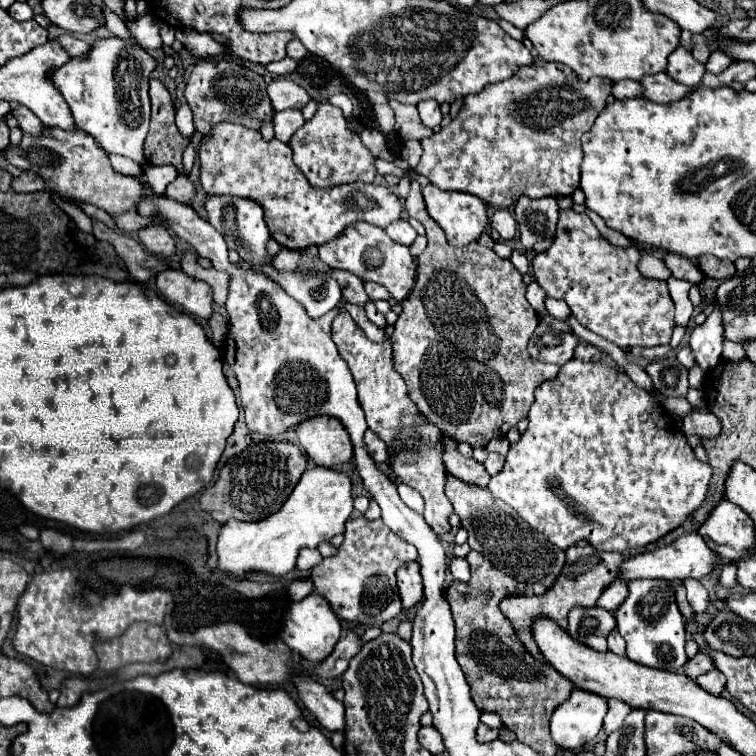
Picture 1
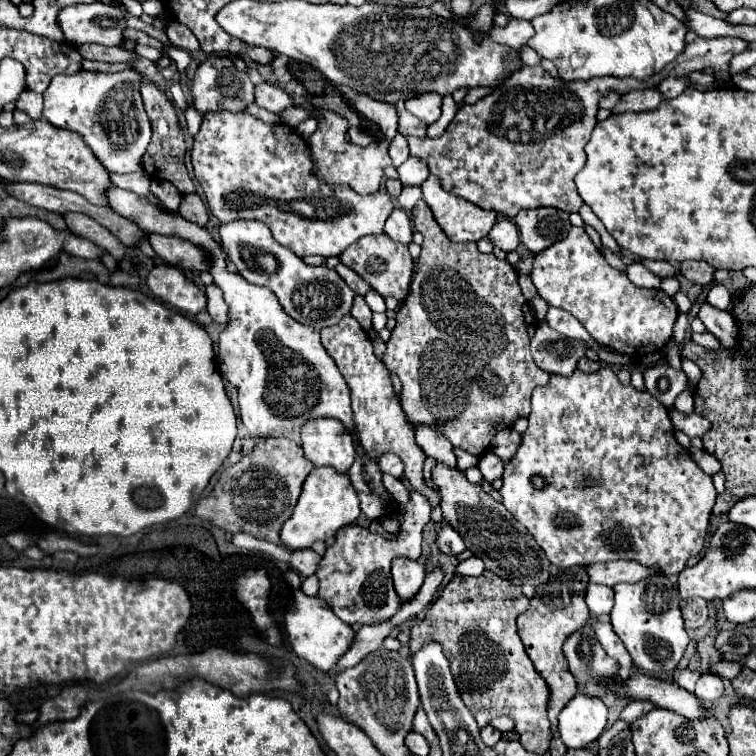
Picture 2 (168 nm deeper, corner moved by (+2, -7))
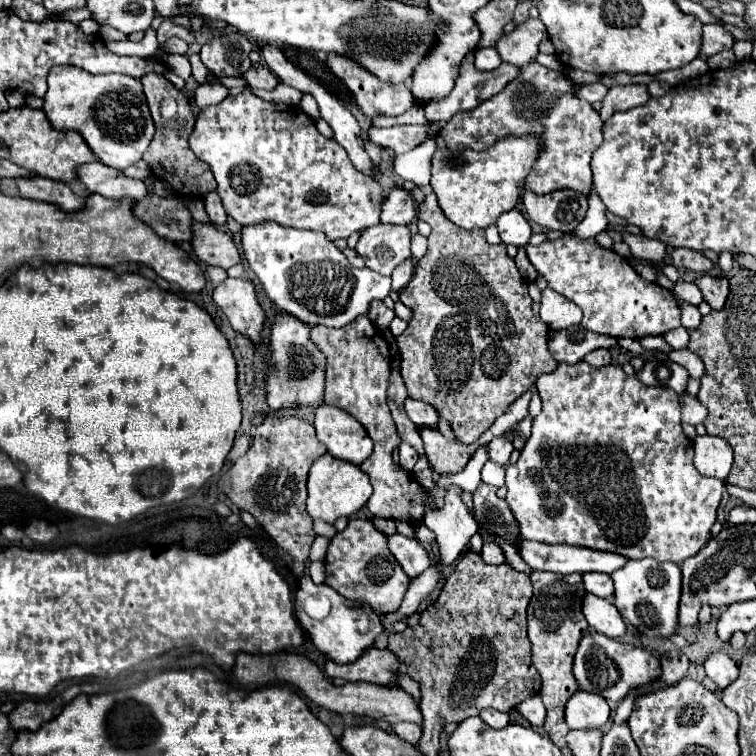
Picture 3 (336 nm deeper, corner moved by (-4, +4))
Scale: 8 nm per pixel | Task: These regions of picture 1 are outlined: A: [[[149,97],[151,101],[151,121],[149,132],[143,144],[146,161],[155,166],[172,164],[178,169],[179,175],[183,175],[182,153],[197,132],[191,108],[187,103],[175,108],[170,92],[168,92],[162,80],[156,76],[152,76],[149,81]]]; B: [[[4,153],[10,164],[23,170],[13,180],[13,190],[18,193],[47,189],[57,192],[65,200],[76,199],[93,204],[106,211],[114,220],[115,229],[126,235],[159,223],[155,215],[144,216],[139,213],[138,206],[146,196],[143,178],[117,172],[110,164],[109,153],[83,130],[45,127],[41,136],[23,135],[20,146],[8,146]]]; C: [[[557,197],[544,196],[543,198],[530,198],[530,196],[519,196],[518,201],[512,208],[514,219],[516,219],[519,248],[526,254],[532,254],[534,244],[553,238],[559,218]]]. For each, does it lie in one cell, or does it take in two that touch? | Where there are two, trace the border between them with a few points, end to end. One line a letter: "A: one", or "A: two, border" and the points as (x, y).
A: two, border (176, 108), (174, 110), (175, 126), (189, 141)
B: two, border (23, 171), (34, 171), (43, 180), (47, 188)
C: one

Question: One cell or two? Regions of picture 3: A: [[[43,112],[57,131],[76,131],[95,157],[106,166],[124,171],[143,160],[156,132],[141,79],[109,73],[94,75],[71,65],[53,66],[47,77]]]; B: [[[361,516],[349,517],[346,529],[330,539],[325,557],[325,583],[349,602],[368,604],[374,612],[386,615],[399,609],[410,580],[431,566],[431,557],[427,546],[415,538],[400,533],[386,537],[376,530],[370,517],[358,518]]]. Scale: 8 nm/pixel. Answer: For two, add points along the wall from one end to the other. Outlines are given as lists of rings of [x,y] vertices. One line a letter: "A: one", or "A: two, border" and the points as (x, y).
A: one
B: two, border (387, 537), (389, 551), (410, 579)

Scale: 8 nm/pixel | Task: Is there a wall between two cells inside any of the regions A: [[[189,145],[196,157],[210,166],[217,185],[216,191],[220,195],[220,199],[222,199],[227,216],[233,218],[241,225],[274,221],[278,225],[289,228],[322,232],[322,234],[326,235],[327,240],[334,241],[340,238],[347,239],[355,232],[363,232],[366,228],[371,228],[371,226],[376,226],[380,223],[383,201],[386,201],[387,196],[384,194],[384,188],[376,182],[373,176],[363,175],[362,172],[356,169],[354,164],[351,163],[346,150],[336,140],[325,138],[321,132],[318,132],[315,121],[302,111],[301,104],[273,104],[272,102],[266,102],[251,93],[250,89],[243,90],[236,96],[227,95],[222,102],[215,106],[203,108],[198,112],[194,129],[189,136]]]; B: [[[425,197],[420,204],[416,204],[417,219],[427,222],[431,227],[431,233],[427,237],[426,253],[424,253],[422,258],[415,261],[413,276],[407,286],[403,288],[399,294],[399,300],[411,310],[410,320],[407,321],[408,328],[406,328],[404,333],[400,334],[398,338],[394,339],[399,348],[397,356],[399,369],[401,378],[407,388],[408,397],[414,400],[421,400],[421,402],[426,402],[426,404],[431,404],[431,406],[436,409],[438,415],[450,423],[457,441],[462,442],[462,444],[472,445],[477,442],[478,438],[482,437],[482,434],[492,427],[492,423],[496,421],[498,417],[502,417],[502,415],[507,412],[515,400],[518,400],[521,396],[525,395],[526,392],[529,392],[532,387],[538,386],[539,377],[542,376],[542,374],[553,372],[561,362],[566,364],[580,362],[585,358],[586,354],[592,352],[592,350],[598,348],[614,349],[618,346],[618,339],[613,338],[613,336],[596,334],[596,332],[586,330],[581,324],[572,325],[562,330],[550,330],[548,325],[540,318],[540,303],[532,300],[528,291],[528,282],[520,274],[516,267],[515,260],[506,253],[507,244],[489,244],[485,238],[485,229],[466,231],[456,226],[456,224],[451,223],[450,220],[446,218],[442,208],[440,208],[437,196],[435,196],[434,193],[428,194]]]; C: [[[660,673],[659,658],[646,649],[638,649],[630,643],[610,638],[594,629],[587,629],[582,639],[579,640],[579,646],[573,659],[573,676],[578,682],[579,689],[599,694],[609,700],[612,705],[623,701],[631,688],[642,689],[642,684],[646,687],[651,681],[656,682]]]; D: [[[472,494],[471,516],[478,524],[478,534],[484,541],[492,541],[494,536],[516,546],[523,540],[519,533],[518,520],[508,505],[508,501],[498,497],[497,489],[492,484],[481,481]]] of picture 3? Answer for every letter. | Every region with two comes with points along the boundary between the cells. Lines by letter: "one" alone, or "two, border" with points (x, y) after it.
A: one
B: two, border (550, 330), (546, 343), (551, 356), (558, 363)
C: one
D: one

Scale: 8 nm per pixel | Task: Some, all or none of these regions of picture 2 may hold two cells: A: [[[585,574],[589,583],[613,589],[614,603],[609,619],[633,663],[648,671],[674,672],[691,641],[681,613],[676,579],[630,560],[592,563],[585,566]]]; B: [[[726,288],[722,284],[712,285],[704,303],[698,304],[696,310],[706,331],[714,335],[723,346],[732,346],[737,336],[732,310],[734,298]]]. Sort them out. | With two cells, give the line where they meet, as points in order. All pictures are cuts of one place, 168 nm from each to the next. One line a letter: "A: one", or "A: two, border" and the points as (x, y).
A: two, border (657, 574), (649, 575), (636, 582), (618, 582), (611, 588)
B: two, border (704, 300), (718, 308), (731, 308)

